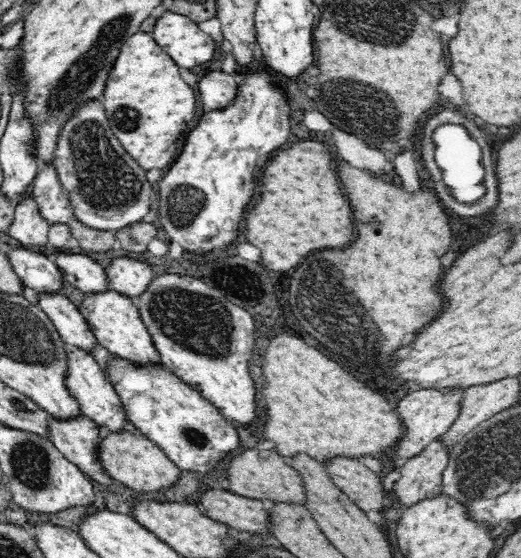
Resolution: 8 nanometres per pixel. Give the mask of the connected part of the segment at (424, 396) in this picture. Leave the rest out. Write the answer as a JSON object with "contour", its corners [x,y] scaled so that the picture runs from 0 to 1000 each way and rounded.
{"contour":[[[812,695],[781,706],[770,720],[762,720],[758,733],[775,763],[775,776],[764,785],[756,799],[754,821],[789,821],[802,815],[835,787],[846,785],[873,756],[883,737],[893,695],[866,695],[866,699],[835,699]]]}

